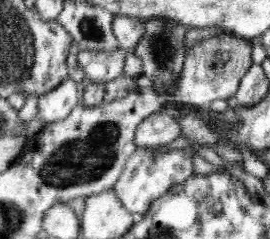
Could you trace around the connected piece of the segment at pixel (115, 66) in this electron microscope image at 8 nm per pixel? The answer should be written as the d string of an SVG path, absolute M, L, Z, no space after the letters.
M80 49L77 61L83 67L85 77L96 83L106 83L124 74L123 66L127 50L95 52Z

